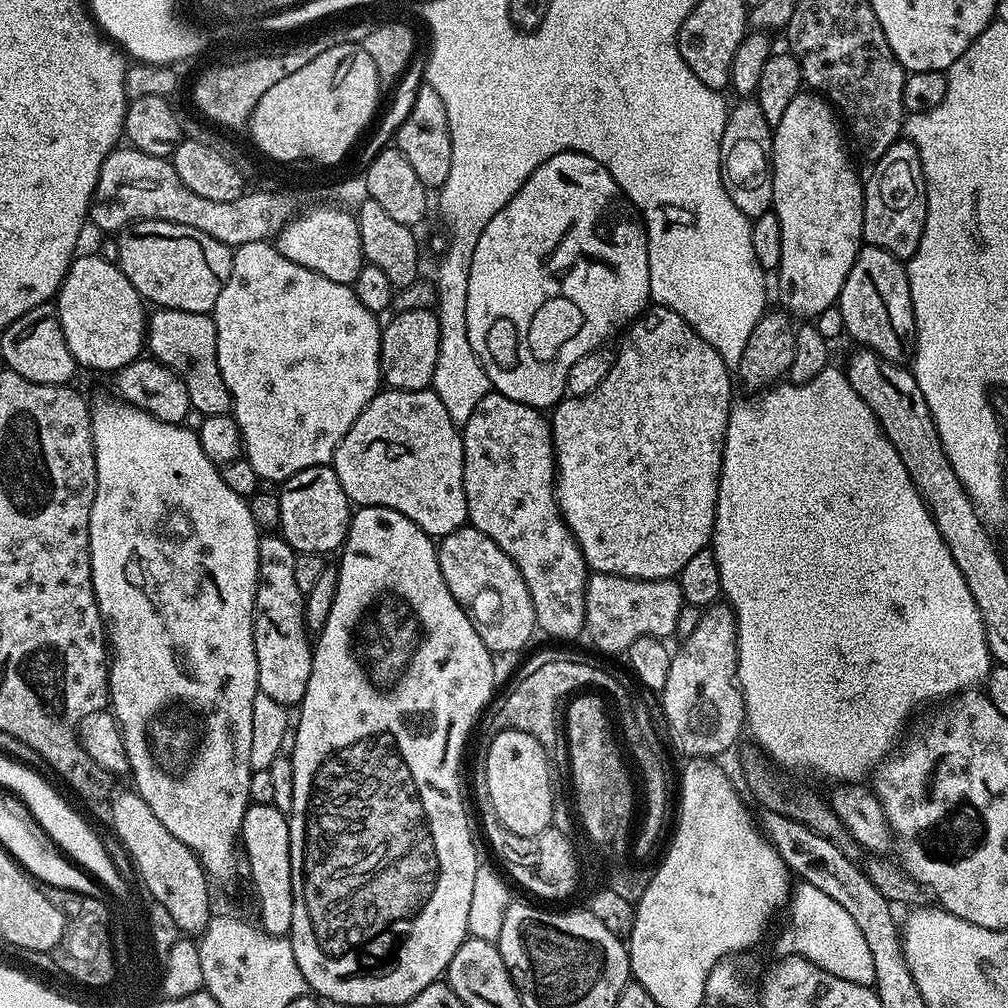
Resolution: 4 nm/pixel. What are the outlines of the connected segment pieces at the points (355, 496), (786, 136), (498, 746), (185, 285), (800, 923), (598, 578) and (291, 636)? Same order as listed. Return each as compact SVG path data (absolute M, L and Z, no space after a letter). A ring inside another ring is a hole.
M388 388L377 392L374 399L362 410L362 414L358 414L354 426L350 426L350 430L344 435L339 446L336 447L330 466L338 474L338 482L342 482L342 490L346 490L349 501L353 505L365 508L398 510L398 514L406 514L406 518L410 518L410 522L417 524L427 536L433 538L449 536L454 530L463 528L468 524L468 499L464 489L464 437L461 429L450 418L450 414L446 414L446 406L442 406L442 398L438 398L438 394L428 388L423 388L422 390Z
M802 90L786 106L782 122L774 125L772 133L771 211L776 213L778 226L782 226L780 300L796 318L815 318L839 301L846 274L850 274L864 238L864 184L844 149L841 121L838 116L836 121L835 115L833 105L825 97L812 90Z
M519 729L498 733L487 743L488 753L484 756L484 784L488 787L486 800L494 808L494 814L498 814L502 826L523 836L546 831L554 820L546 750L537 738Z
M138 220L119 233L118 243L120 269L126 278L130 278L134 290L138 290L138 294L152 306L211 313L218 302L218 294L222 294L222 286L226 286L226 278L230 278L233 249L202 230L194 230L194 226L165 220Z
M806 882L806 898L801 888L797 887L791 893L787 912L788 925L780 936L780 944L785 948L783 950L785 953L804 956L810 962L814 962L814 966L824 968L838 978L846 978L846 982L875 985L876 971L874 958L870 954L870 946L866 938L862 938L862 930L858 930L848 910L838 906L834 898L822 894L822 890L818 890L813 884L810 884L810 892L808 892Z
M592 572L588 577L588 585L584 591L584 605L586 606L586 618L584 627L587 635L592 635L592 640L604 652L627 653L635 640L643 636L657 638L671 637L676 630L678 614L685 606L684 595L679 583L671 580L635 580L634 578L622 578L614 574L602 574Z
M279 534L261 535L258 542L258 583L256 584L256 615L252 622L254 634L254 650L258 658L258 688L285 706L299 706L306 694L306 682L310 682L312 669L313 641L310 639L308 627L304 624L305 593L298 590L298 582L294 582L294 562L297 553L292 551L283 536Z

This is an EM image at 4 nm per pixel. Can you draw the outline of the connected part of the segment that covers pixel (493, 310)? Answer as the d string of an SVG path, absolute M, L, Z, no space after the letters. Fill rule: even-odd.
M563 152L542 162L542 166L538 166L538 170L526 178L518 194L514 194L514 198L510 198L510 202L506 202L506 206L502 206L502 210L498 210L490 222L486 222L486 230L482 230L482 238L478 238L478 246L474 246L474 258L470 262L470 287L466 290L466 330L470 334L470 346L474 346L474 354L478 354L495 391L531 408L551 410L565 399L568 371L603 340L610 339L616 331L619 333L627 329L649 304L648 234L644 231L641 217L604 164L584 152Z

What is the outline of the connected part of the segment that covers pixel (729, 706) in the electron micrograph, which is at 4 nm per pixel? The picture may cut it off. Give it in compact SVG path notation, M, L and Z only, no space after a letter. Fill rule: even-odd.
M717 602L700 613L698 627L690 638L682 641L672 653L670 674L662 693L664 716L668 719L668 732L672 740L685 752L688 758L720 758L727 748L732 748L740 732L746 728L744 696L740 693L740 683L736 680L738 666L738 646L736 645L736 616L727 603Z

